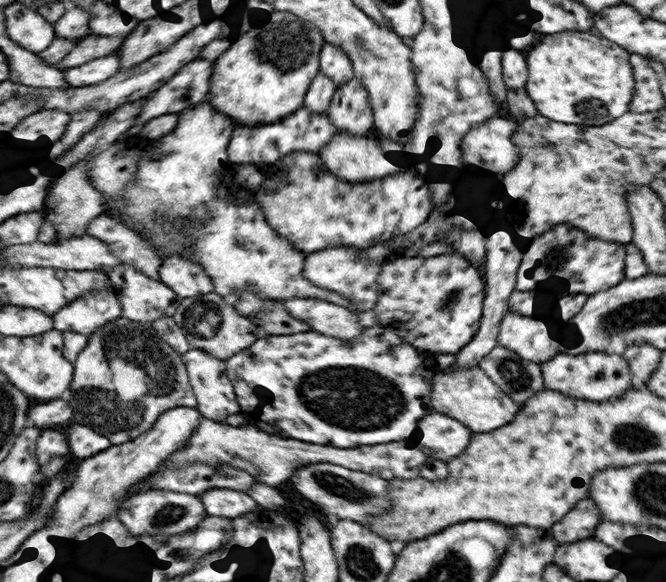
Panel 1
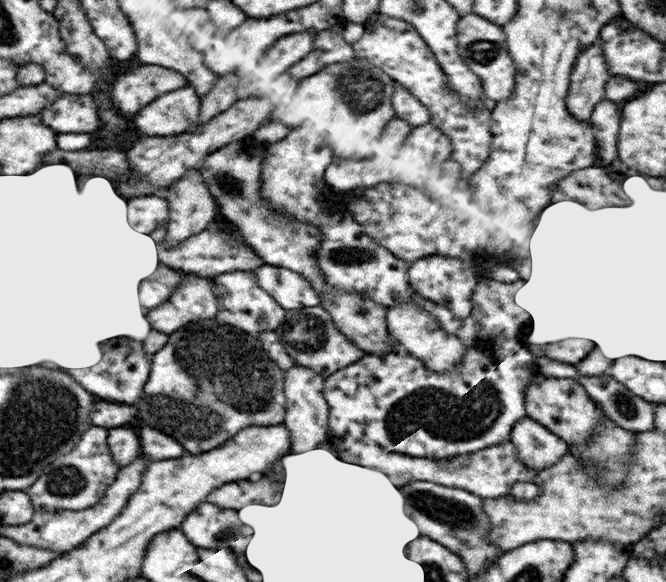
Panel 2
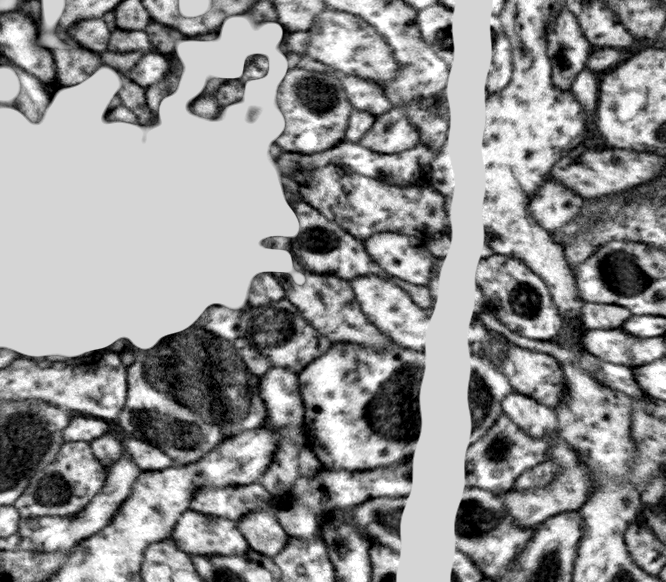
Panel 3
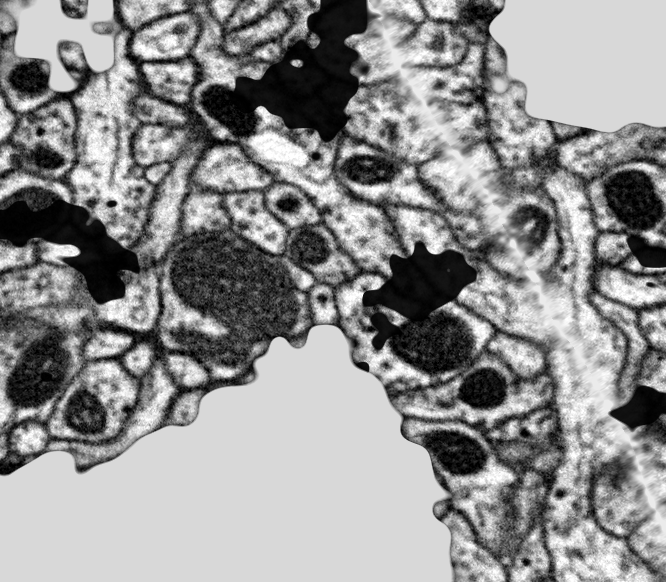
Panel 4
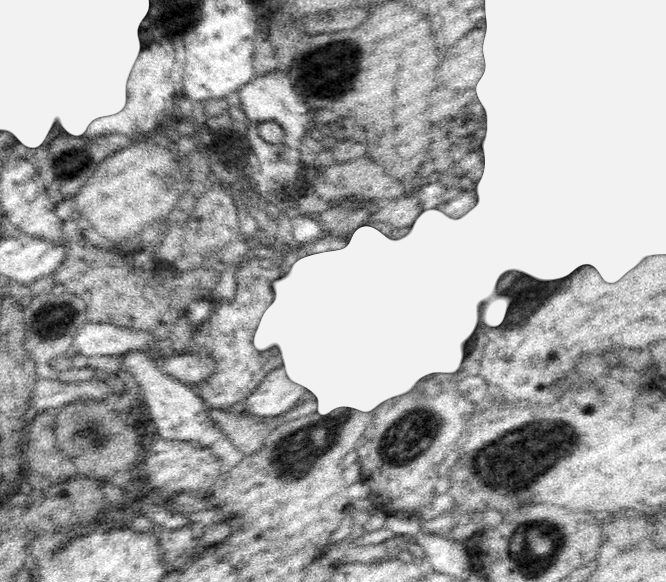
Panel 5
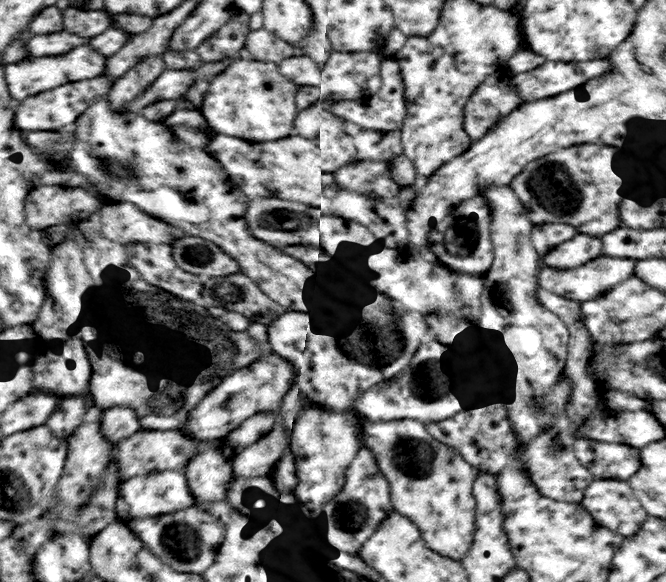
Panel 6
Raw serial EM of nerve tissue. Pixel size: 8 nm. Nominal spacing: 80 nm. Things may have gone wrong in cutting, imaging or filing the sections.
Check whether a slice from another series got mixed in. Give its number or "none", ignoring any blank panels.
5

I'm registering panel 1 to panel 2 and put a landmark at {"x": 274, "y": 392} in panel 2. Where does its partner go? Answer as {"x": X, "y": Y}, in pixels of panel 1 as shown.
{"x": 183, "y": 374}

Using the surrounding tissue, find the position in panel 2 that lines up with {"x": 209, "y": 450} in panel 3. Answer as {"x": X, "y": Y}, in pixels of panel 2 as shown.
{"x": 232, "y": 440}

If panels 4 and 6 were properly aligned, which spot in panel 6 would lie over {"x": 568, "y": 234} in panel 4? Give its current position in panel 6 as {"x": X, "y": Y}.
{"x": 499, "y": 234}

